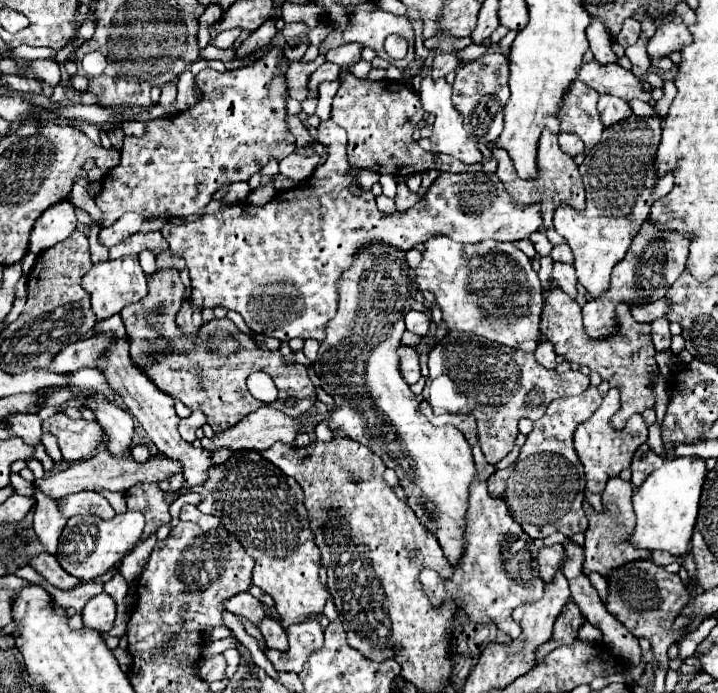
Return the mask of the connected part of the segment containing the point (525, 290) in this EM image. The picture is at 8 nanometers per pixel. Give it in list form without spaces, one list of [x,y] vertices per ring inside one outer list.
[[[431,235],[425,241],[423,261],[417,267],[417,285],[421,291],[431,291],[443,313],[449,331],[473,331],[479,337],[509,345],[521,351],[535,351],[539,331],[539,315],[543,307],[543,287],[531,267],[531,259],[513,243],[457,243],[447,235]]]

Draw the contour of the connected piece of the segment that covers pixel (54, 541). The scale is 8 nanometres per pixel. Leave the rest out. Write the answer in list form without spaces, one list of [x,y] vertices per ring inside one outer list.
[[[41,491],[35,493],[35,499],[37,499],[37,505],[35,505],[37,509],[35,509],[35,527],[33,529],[37,533],[37,539],[45,547],[45,551],[55,555],[61,531],[67,521],[63,521],[63,517],[57,509],[57,499],[51,499],[51,497],[43,495]]]

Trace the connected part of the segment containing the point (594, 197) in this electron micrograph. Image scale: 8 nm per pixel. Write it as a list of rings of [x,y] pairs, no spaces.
[[[651,115],[627,117],[607,127],[597,147],[593,147],[583,165],[579,165],[587,191],[585,211],[573,211],[571,207],[559,207],[555,211],[555,229],[573,251],[577,279],[589,291],[589,297],[597,297],[609,287],[613,265],[625,257],[641,223],[649,217],[651,205],[673,187],[673,173],[657,175],[655,171],[661,125],[663,117]]]

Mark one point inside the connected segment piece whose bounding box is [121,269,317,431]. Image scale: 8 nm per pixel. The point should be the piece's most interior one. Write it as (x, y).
(185, 370)

